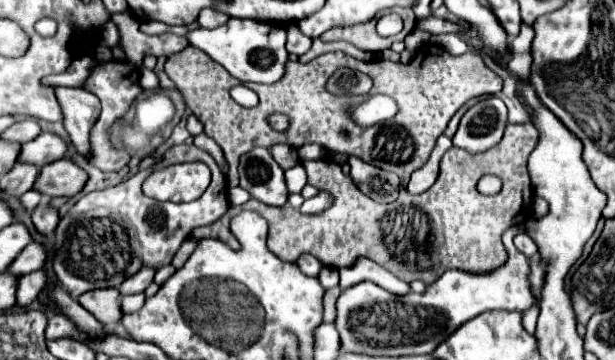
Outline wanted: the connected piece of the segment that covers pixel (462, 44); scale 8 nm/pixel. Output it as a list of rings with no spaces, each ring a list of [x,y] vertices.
[[[448,33],[448,35],[440,35],[440,37],[434,37],[434,43],[440,43],[448,53],[452,55],[464,55],[468,51],[468,45],[464,39],[460,39],[458,35],[454,33]]]

